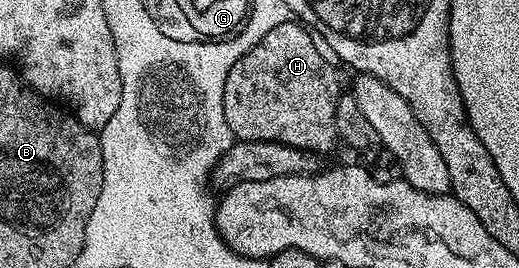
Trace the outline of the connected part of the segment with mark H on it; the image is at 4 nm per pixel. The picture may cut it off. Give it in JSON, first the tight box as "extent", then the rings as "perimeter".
{"extent":[225,21,341,153],"perimeter":[[[288,21],[269,29],[225,77],[225,121],[232,136],[236,140],[277,141],[316,153],[333,150],[339,139],[337,101],[341,94],[334,66],[304,24]]]}

